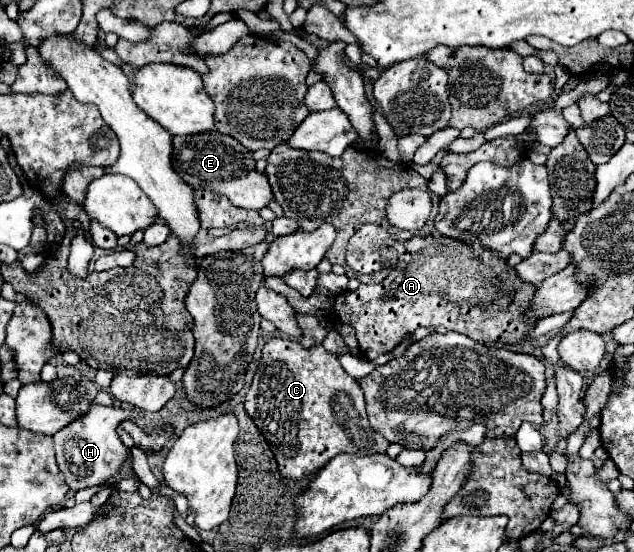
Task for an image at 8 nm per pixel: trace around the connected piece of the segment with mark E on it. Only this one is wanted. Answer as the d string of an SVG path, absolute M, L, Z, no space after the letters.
M217 130L187 138L175 136L171 162L185 184L193 188L207 188L215 194L223 194L231 200L231 204L239 208L261 210L269 204L269 200L273 200L267 176L255 172L255 160L251 156L251 150L243 148L235 138L223 136Z

